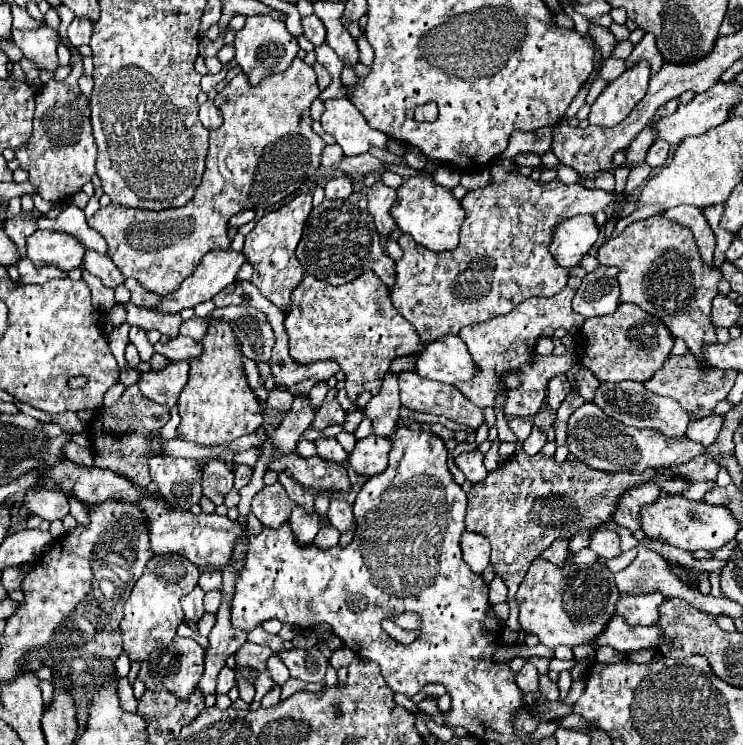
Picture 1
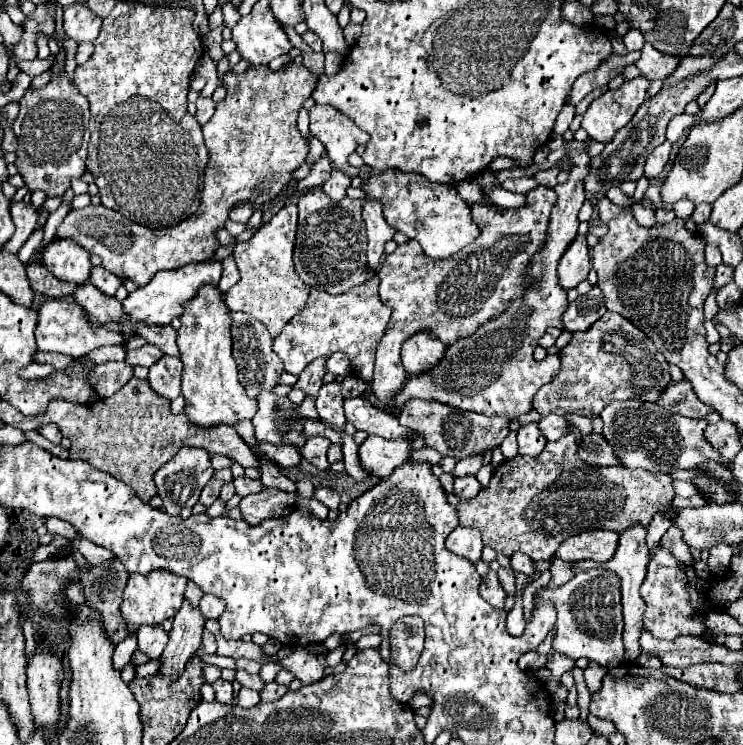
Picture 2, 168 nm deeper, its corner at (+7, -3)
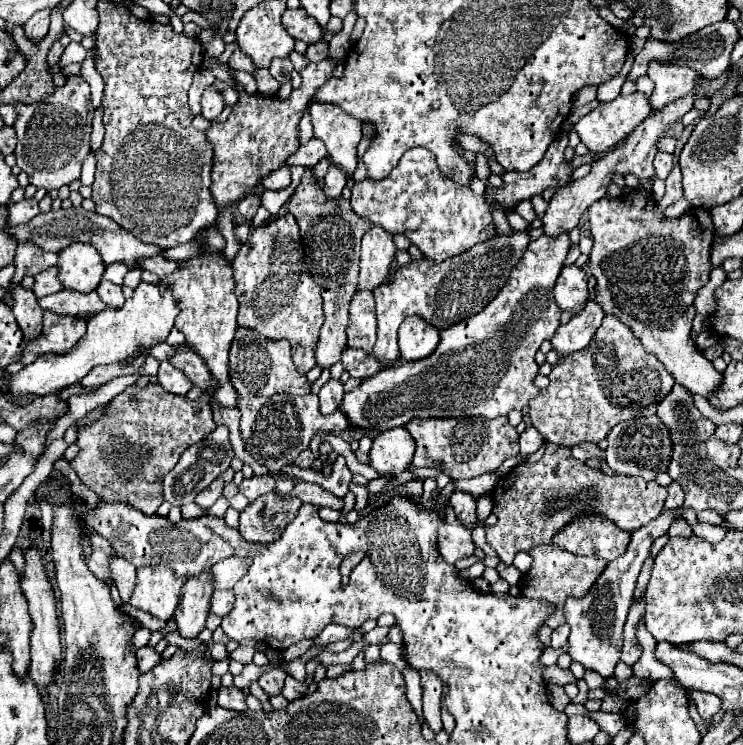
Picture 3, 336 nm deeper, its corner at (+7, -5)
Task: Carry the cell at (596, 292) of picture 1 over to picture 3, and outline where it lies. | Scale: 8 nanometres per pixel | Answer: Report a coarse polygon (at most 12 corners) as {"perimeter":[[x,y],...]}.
{"perimeter":[[588,300],[568,324],[562,324],[552,348],[570,354],[586,348],[604,318]]}

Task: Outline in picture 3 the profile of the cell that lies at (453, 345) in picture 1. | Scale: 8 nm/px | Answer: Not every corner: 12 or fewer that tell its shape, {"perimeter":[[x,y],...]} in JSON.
{"perimeter":[[406,320],[398,332],[400,356],[430,356],[440,332],[424,320]]}

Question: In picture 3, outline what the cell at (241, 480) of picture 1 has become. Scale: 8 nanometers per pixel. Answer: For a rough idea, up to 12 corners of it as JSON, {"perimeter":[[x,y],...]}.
{"perimeter":[[252,476],[238,488],[252,502],[274,490],[274,476]]}

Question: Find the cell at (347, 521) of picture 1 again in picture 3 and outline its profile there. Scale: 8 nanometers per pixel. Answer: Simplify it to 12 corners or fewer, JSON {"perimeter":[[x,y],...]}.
{"perimeter":[[296,482],[286,496],[302,502],[342,510],[342,498],[318,484]]}

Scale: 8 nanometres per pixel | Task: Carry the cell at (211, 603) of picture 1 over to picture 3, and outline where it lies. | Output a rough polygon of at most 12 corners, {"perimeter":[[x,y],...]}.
{"perimeter":[[232,590],[212,594],[210,612],[226,616],[234,606]]}

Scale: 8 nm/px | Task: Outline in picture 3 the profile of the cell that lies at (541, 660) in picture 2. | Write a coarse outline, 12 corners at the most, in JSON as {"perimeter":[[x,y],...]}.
{"perimeter":[[568,644],[560,650],[544,648],[540,656],[542,666],[556,664],[558,656],[566,652]]}

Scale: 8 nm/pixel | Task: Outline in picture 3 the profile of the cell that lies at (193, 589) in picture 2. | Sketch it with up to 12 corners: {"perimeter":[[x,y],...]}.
{"perimeter":[[246,558],[220,560],[212,568],[214,590],[234,588],[248,572]]}

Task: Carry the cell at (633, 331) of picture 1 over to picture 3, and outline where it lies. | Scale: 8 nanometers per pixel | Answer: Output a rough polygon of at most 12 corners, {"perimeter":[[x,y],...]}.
{"perimeter":[[616,316],[528,404],[552,444],[656,414],[672,374]]}

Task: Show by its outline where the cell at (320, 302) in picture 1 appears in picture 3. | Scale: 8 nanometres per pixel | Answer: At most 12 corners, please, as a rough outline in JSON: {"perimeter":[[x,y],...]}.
{"perimeter":[[358,290],[350,302],[348,348],[368,356],[376,344],[374,294]]}

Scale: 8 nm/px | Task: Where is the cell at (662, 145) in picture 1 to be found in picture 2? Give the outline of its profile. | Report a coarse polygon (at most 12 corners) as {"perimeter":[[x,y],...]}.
{"perimeter":[[666,140],[646,160],[644,174],[656,178],[668,164],[672,144]]}

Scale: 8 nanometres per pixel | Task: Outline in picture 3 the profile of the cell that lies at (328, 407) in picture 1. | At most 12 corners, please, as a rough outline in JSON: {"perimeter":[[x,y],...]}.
{"perimeter":[[328,380],[322,386],[320,412],[336,412],[344,398],[340,380]]}

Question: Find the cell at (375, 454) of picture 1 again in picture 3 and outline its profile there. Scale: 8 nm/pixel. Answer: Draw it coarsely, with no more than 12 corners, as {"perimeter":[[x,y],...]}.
{"perimeter":[[406,428],[374,438],[368,466],[398,476],[412,464]]}

